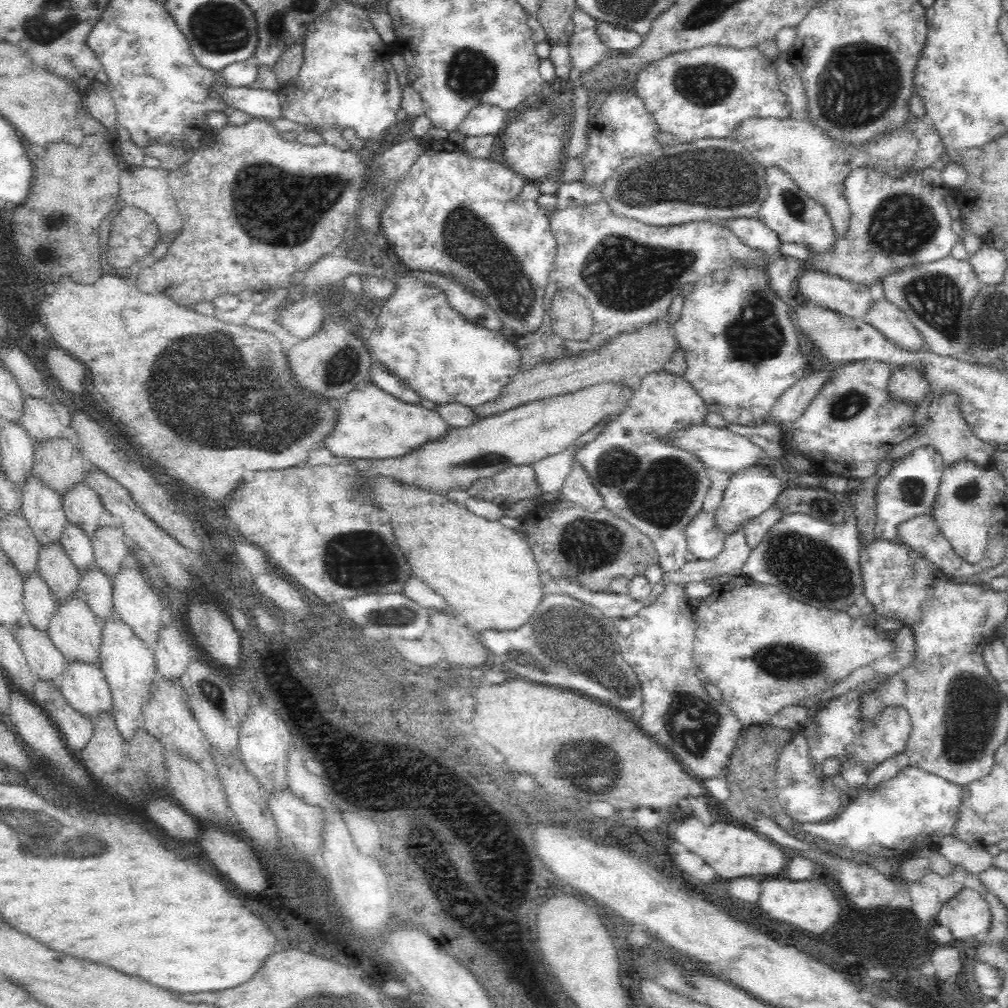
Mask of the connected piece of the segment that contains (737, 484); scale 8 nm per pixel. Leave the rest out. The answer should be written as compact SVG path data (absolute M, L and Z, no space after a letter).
M764 466L748 468L748 470L742 470L738 474L734 474L730 478L730 484L726 486L726 492L724 492L724 498L722 498L720 506L712 512L712 522L714 522L716 532L720 532L724 536L730 536L738 530L744 530L746 524L750 524L754 518L758 518L758 514L768 510L778 500L780 494L782 494L780 480L774 478L770 474L770 470L764 468Z

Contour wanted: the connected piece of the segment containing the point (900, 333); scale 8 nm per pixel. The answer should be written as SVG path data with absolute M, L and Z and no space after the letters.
M884 296L880 300L870 300L870 306L862 318L880 330L880 334L884 334L884 338L898 348L908 352L924 350L924 338L920 336L918 328L912 326L908 316L894 302L890 302L890 298Z

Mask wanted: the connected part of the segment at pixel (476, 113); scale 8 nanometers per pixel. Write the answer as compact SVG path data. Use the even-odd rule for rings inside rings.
M480 102L466 112L466 116L458 122L458 126L454 130L466 138L480 136L480 134L498 134L506 126L504 112L506 110L496 104Z

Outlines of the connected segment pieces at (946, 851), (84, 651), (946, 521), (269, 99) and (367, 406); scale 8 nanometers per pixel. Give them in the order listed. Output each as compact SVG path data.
M944 836L938 848L952 864L964 864L972 874L982 874L994 866L994 858L988 850L982 850L982 848L972 850L960 840L956 840L954 836Z
M78 590L56 600L56 606L52 610L52 618L48 624L48 634L64 658L80 658L84 662L100 662L100 634L102 634L100 618L92 610L92 606L78 594Z
M960 458L956 464L944 470L942 486L938 492L938 502L932 514L936 516L938 526L942 528L944 536L952 542L956 554L976 564L982 560L982 552L988 544L988 524L992 522L994 508L1000 504L1006 506L1006 498L994 486L992 468L988 468L988 464L980 466L972 458Z
M228 88L222 90L226 100L234 110L242 110L252 114L254 118L282 118L280 112L280 96L272 90L252 90L248 88Z
M364 380L358 384L350 394L344 396L344 402L340 406L340 424L336 426L336 432L326 440L326 448L330 448L336 456L354 456L354 458L370 458L370 460L388 460L388 458L406 458L414 454L414 450L420 450L420 446L428 446L434 442L442 442L450 434L450 426L442 420L442 414L438 410L426 410L422 406L412 406L402 400L398 400L394 394L388 394L384 388L380 388L374 380Z

